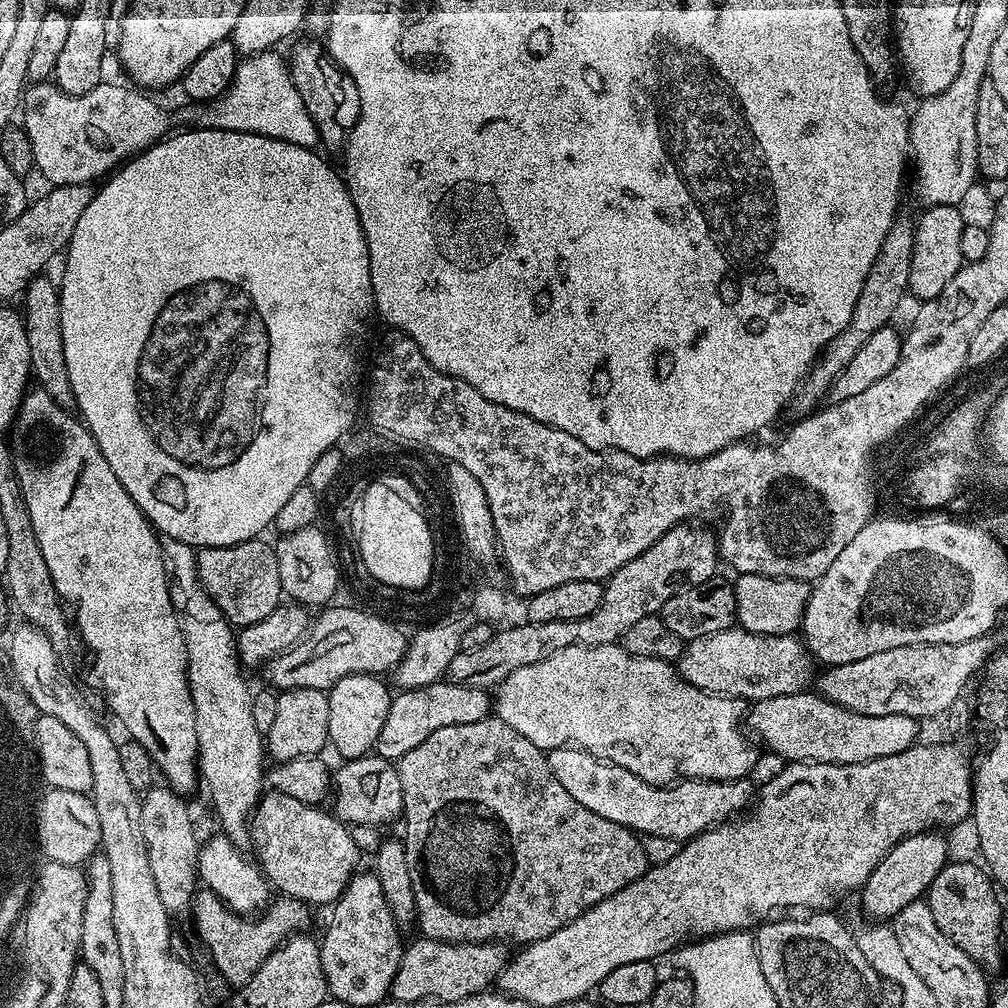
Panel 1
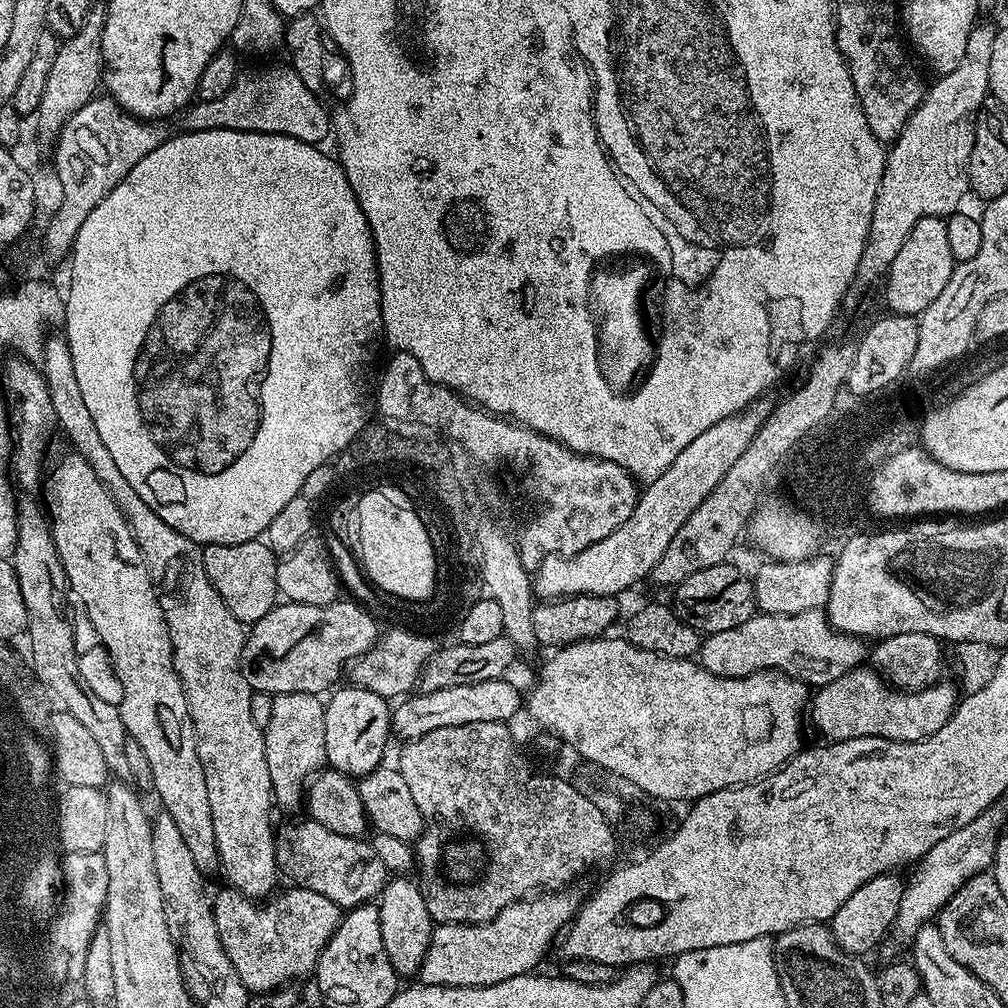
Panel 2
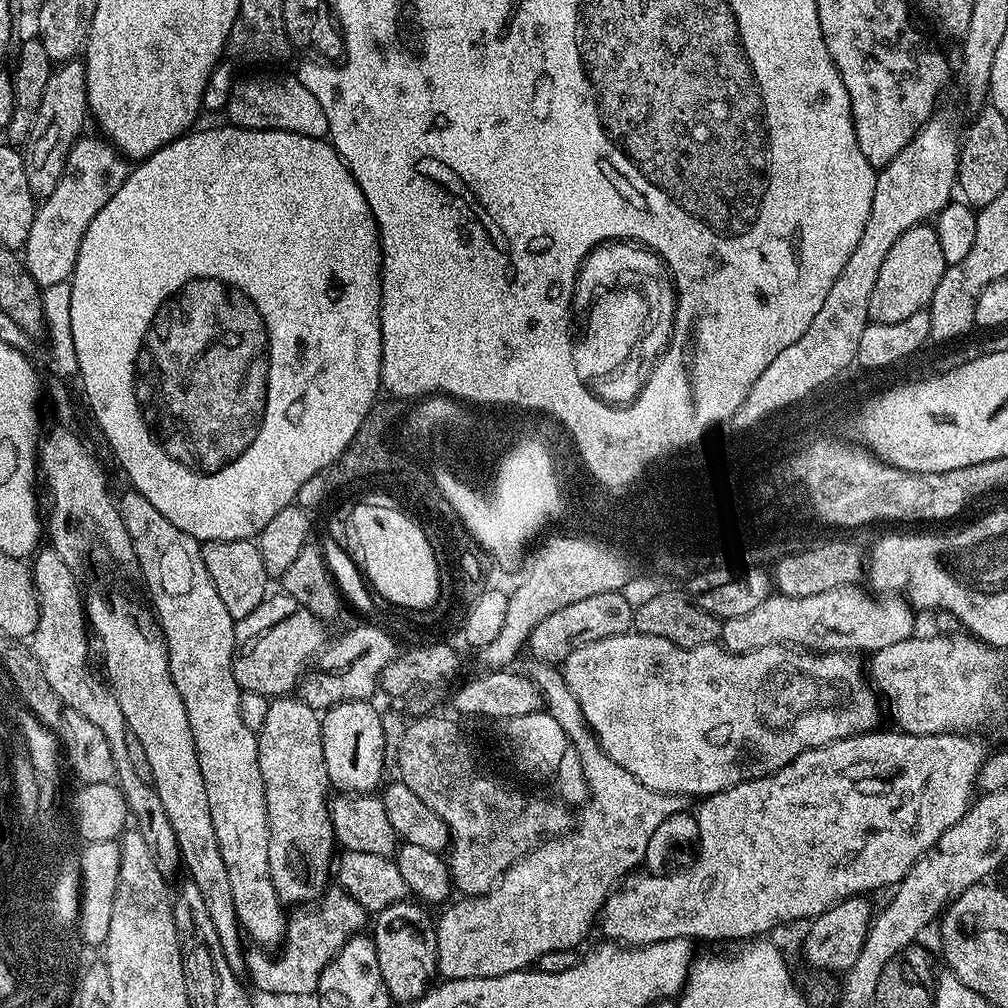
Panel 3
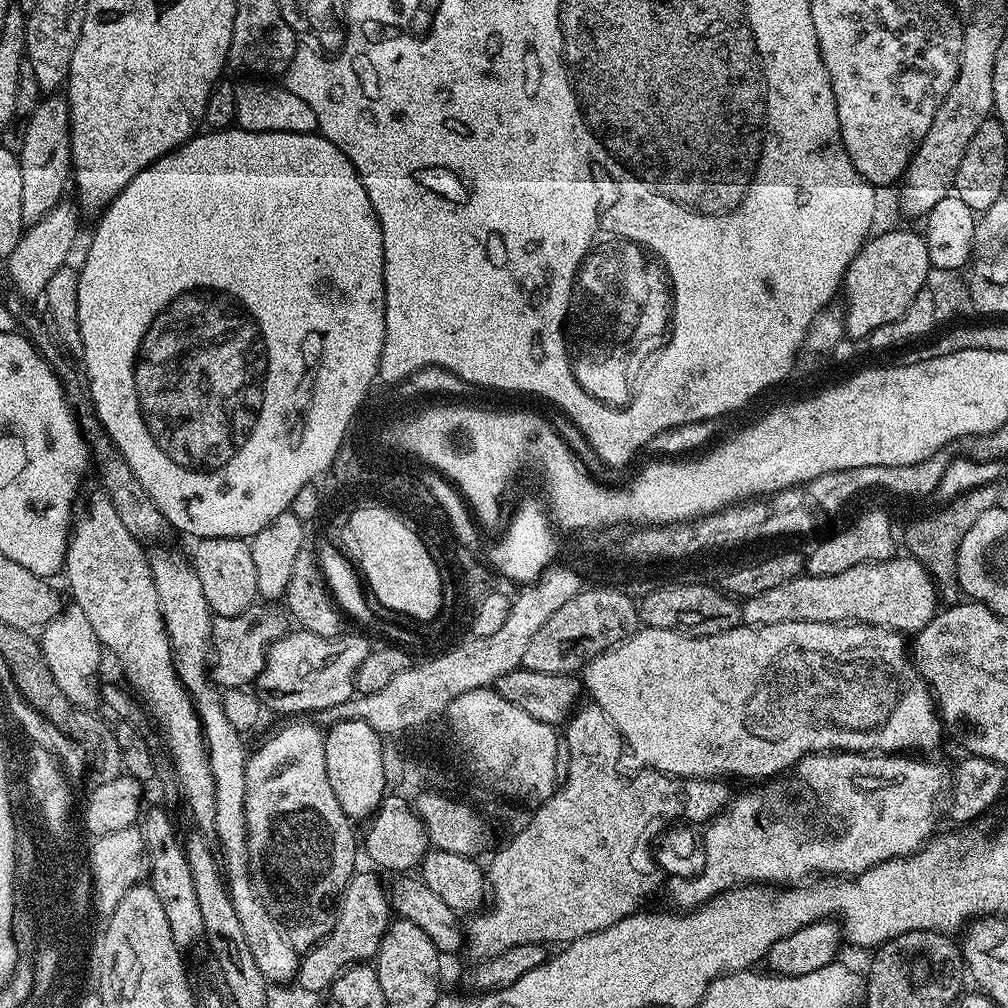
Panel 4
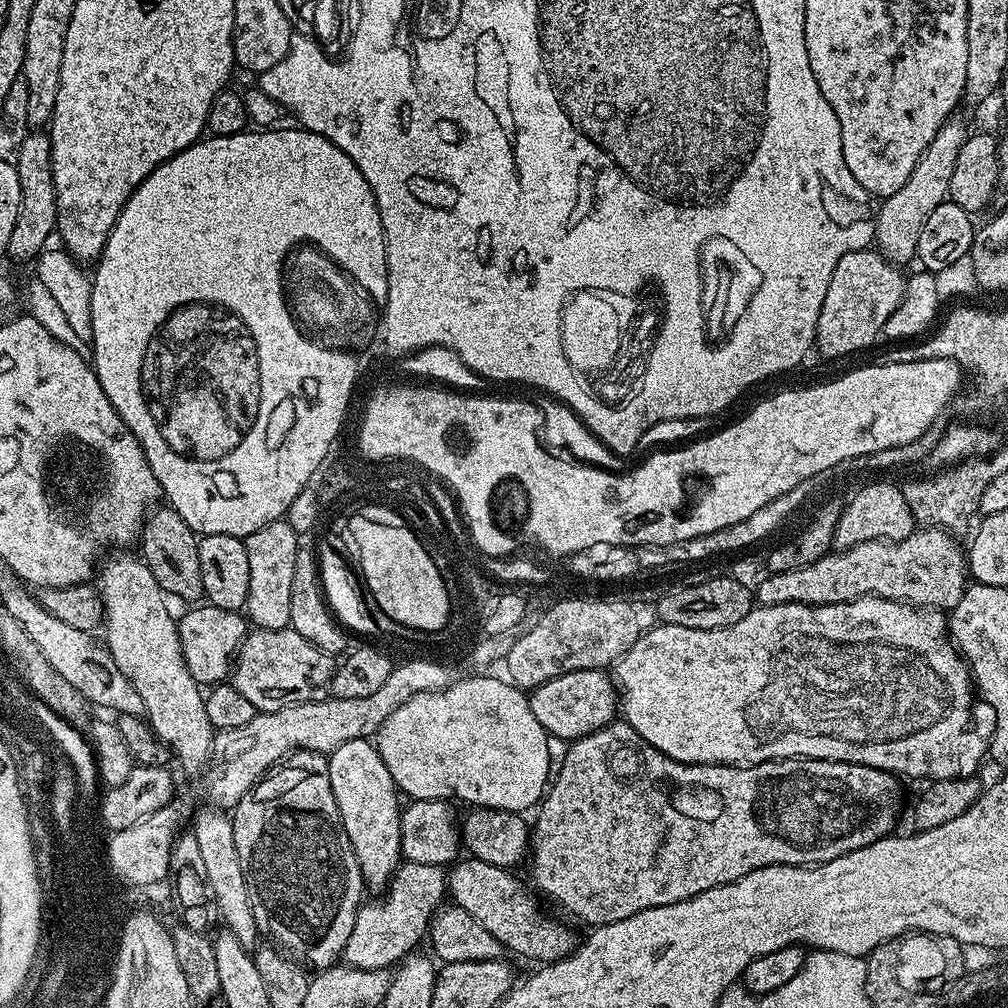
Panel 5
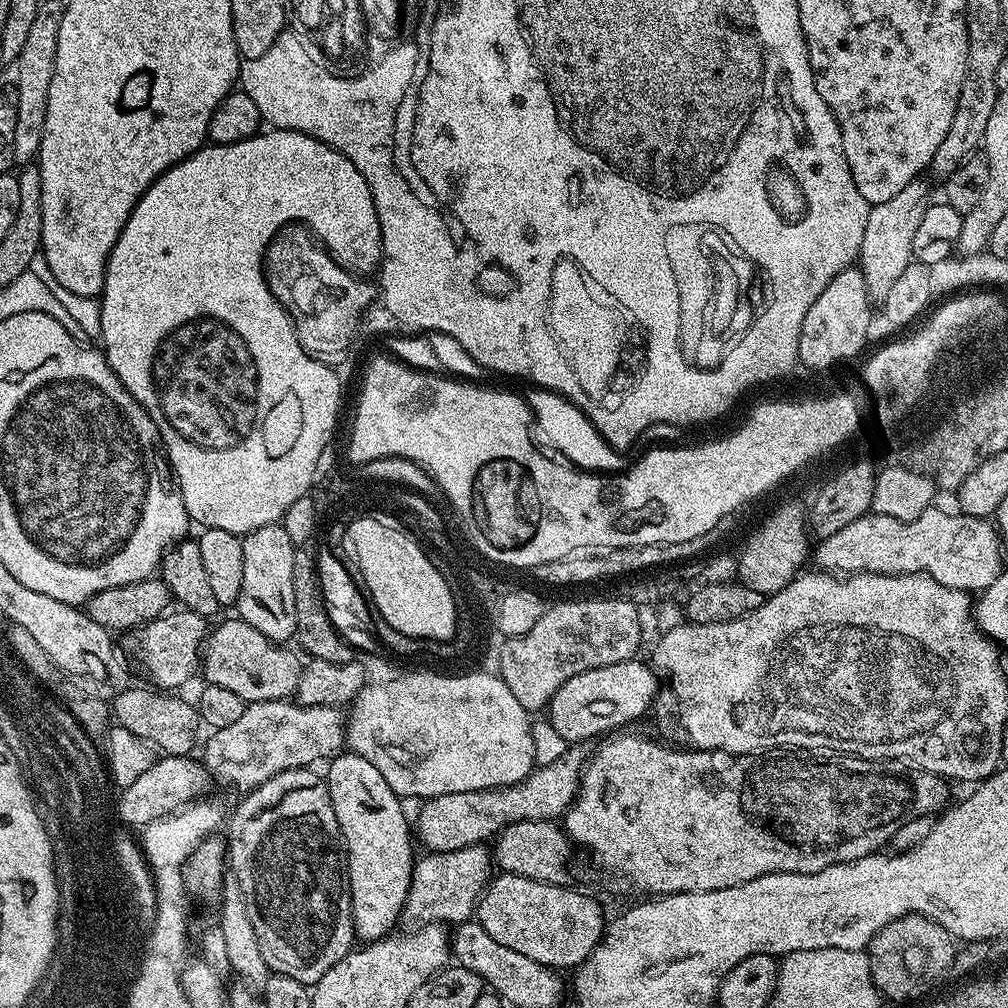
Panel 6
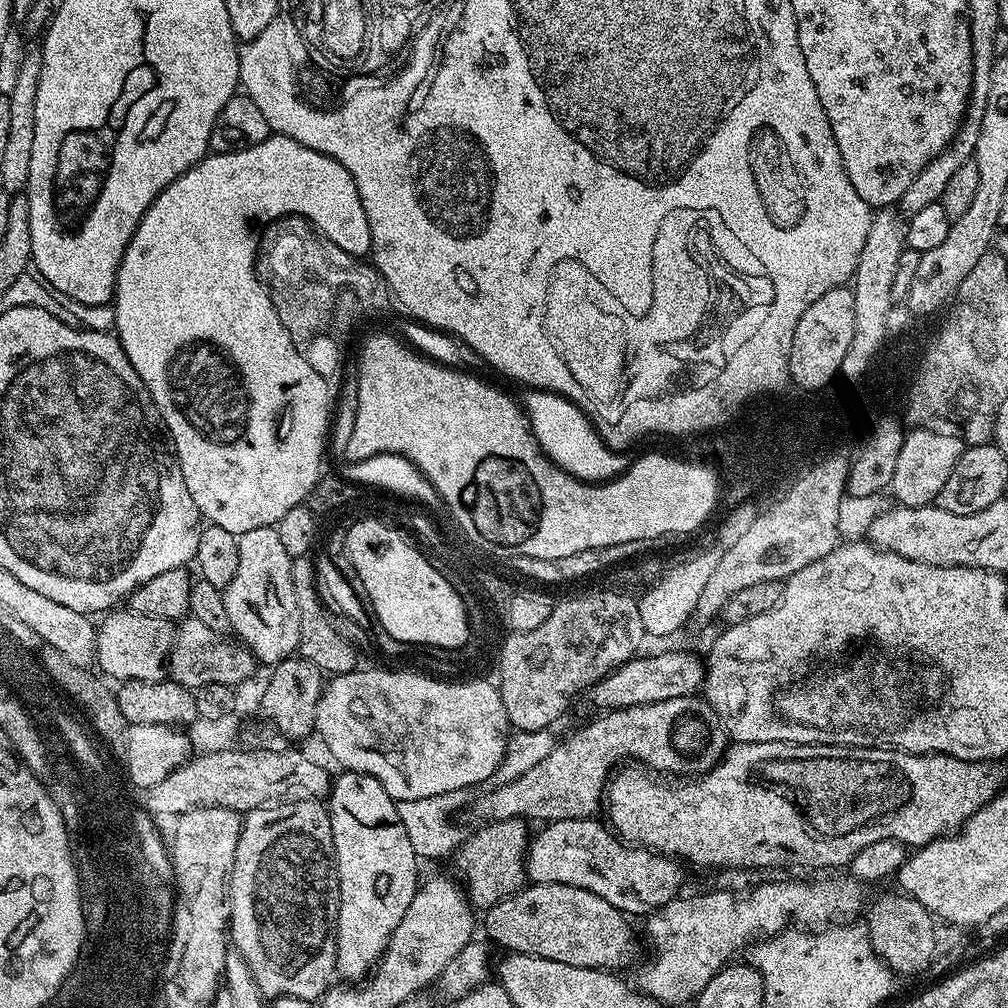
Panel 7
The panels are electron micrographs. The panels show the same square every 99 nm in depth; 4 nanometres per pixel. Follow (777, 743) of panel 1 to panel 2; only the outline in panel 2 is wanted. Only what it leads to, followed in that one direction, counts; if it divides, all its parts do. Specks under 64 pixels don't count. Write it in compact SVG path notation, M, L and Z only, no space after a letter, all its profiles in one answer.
M875 667L851 668L842 678L815 689L810 700L810 724L828 742L867 736L894 742L918 742L942 730L952 717L958 703L958 688L952 684L939 682L919 691L893 690Z

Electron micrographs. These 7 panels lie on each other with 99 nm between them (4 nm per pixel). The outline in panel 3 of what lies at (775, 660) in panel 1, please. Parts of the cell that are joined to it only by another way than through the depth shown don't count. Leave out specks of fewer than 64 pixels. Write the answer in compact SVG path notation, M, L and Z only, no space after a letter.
M843 584L841 588L822 590L822 594L771 594L744 617L725 619L720 629L720 640L729 652L749 652L771 644L786 644L806 650L810 644L817 644L820 650L871 654L913 635L914 612L903 596L884 594L877 598L865 592L856 584Z

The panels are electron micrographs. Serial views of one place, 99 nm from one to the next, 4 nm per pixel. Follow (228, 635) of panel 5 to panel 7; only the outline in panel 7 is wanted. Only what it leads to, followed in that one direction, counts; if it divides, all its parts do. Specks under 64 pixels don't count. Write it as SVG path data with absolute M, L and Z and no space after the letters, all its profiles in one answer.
M112 610L103 617L104 621L99 621L96 629L96 659L100 664L99 671L105 677L113 676L116 682L125 680L141 680L150 682L151 680L163 680L168 667L168 653L172 651L172 638L174 635L174 624L171 620L164 620L162 617L147 616L131 610Z

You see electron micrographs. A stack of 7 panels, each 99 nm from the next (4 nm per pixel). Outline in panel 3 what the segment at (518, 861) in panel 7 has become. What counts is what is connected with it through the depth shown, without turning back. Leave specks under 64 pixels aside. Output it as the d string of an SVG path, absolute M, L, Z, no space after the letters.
M339 886L329 887L311 906L300 906L293 912L296 913L288 916L284 943L275 955L258 947L247 953L246 976L252 979L251 987L255 991L266 994L315 993L324 967L335 958L338 950L342 950L342 946L346 946L351 936L365 931L364 907L354 902L354 898Z

